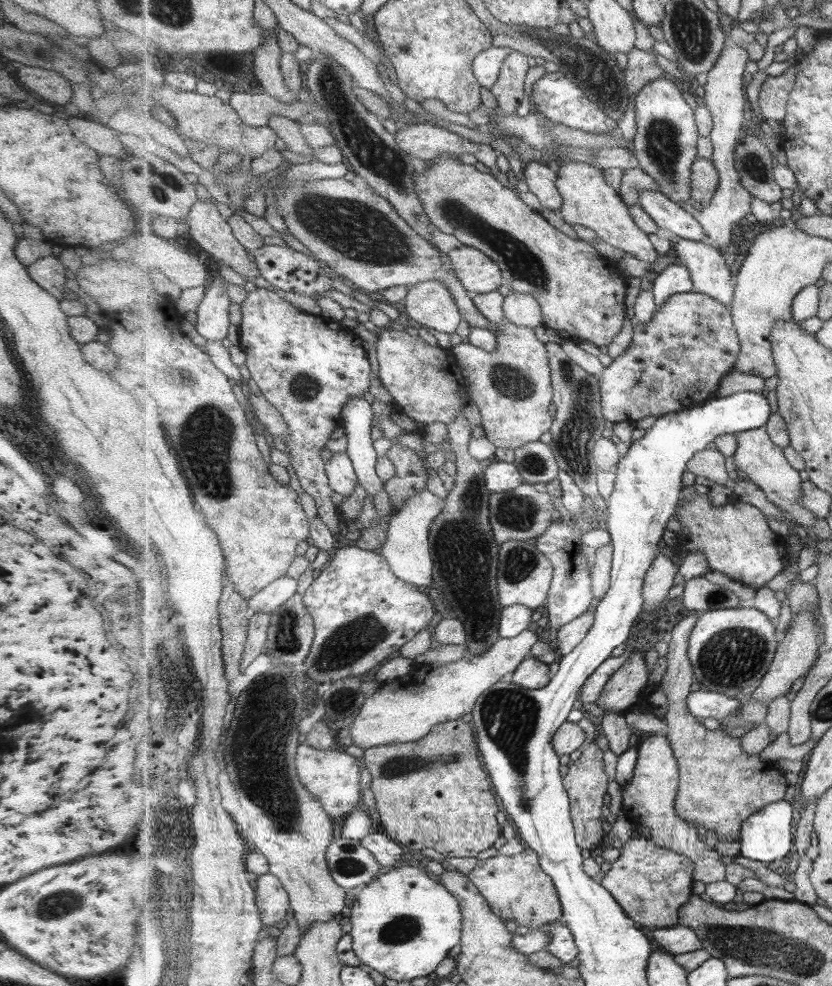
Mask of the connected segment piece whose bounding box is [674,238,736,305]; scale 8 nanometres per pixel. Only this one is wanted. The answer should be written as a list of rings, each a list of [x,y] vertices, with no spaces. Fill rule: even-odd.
[[[680,238],[674,245],[680,262],[689,270],[697,293],[708,294],[731,305],[736,293],[735,280],[719,248],[710,242]]]

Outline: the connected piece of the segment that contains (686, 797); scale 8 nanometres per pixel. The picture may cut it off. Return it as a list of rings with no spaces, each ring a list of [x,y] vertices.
[[[700,612],[685,617],[673,629],[672,639],[669,643],[667,658],[667,671],[659,685],[663,688],[667,696],[667,733],[672,742],[673,752],[680,762],[680,790],[676,800],[676,810],[681,818],[687,822],[692,822],[694,826],[702,830],[713,830],[720,842],[741,841],[742,825],[753,814],[762,811],[768,804],[779,802],[787,794],[787,780],[785,772],[774,766],[773,762],[763,760],[761,756],[755,754],[745,754],[741,746],[742,738],[733,737],[727,734],[724,727],[715,730],[705,728],[703,723],[697,721],[697,717],[688,709],[688,696],[691,692],[691,684],[696,680],[694,666],[690,659],[690,638],[693,634],[694,626],[699,622]]]

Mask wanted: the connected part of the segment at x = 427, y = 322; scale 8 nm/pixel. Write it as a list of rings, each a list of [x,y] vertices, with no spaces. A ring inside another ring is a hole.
[[[443,281],[420,282],[413,286],[404,302],[405,314],[423,326],[449,335],[455,334],[464,317],[453,293]]]

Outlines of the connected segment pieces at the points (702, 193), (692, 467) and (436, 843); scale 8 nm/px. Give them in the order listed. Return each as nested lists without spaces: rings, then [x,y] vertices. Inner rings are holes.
[[[697,158],[692,171],[692,202],[698,201],[706,206],[720,188],[720,171],[711,158]]]
[[[717,448],[697,452],[692,461],[687,462],[686,470],[701,481],[711,484],[731,485],[727,468],[725,468],[725,455]]]
[[[457,719],[433,726],[431,732],[421,740],[397,741],[365,750],[363,759],[372,775],[370,788],[386,834],[406,849],[409,848],[409,853],[427,847],[447,857],[475,858],[479,852],[495,846],[495,842],[501,838],[502,826],[497,822],[497,812],[504,809],[497,802],[498,796],[493,794],[490,774],[483,770],[473,729],[469,722]]]

